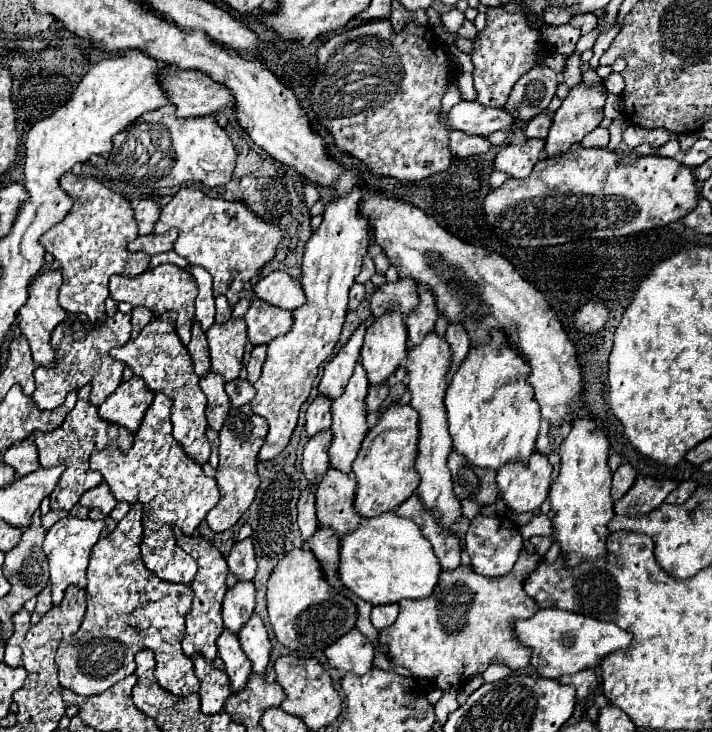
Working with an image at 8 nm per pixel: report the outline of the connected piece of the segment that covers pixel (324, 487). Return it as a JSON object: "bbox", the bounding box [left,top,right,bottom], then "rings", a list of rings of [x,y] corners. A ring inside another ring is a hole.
{"bbox":[317,468,361,536],"rings":[[[327,468],[317,486],[317,520],[335,528],[339,536],[355,530],[361,522],[361,516],[353,506],[355,482],[347,474],[341,474],[335,468]]]}

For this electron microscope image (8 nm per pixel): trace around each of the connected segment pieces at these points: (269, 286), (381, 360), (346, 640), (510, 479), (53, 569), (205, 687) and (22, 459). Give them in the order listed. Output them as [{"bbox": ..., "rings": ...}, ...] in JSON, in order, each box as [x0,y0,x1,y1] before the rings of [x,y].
[{"bbox":[253,272,305,310],"rings":[[[273,272],[261,278],[253,286],[253,292],[259,300],[265,300],[267,304],[283,310],[293,310],[305,300],[303,290],[299,288],[299,280],[293,280],[291,276],[287,278],[285,272]]]},{"bbox":[361,312,407,384],"rings":[[[385,312],[365,332],[361,348],[361,366],[367,372],[369,384],[385,382],[401,360],[407,356],[407,332],[401,312]]]},{"bbox":[325,628,375,676],"rings":[[[357,628],[341,636],[335,644],[325,648],[325,656],[329,660],[329,666],[339,672],[353,672],[357,676],[363,676],[373,668],[375,648],[367,636],[363,636]]]},{"bbox":[497,450,553,514],"rings":[[[533,450],[531,458],[529,458],[529,464],[521,464],[521,460],[511,460],[509,464],[505,464],[497,472],[497,486],[501,490],[503,500],[517,514],[529,512],[529,510],[537,510],[547,500],[549,484],[551,484],[551,472],[553,472],[553,466],[549,464],[547,456],[541,454],[539,450]]]},{"bbox":[43,518,103,606],"rings":[[[61,518],[45,536],[43,542],[43,552],[47,554],[49,560],[49,572],[51,572],[51,594],[53,594],[53,604],[59,606],[63,600],[63,594],[67,586],[75,584],[79,588],[85,588],[87,584],[87,566],[91,558],[91,550],[99,540],[103,522],[99,520],[81,520],[81,518]]]},{"bbox":[193,656,231,714],"rings":[[[193,656],[195,676],[201,680],[201,710],[205,714],[217,714],[223,710],[223,704],[227,696],[231,694],[229,676],[223,670],[217,670],[211,662],[207,662],[203,656]]]},{"bbox":[3,440,39,478],"rings":[[[23,440],[19,444],[13,444],[5,454],[3,460],[15,470],[17,478],[31,474],[33,470],[39,468],[39,460],[37,460],[37,448],[31,440]]]}]

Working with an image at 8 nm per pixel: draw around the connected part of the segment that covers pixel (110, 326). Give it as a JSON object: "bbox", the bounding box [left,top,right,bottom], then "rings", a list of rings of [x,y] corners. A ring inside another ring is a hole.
{"bbox":[33,312,131,410],"rings":[[[117,312],[113,318],[107,318],[101,326],[83,328],[83,322],[67,318],[53,330],[51,334],[51,348],[55,350],[55,366],[53,368],[37,368],[35,370],[35,394],[33,400],[41,410],[55,410],[65,402],[65,396],[71,390],[79,390],[85,384],[91,384],[91,404],[99,406],[101,402],[115,392],[121,384],[121,374],[125,364],[117,364],[111,360],[109,350],[113,346],[123,346],[129,342],[131,336],[131,316]]]}

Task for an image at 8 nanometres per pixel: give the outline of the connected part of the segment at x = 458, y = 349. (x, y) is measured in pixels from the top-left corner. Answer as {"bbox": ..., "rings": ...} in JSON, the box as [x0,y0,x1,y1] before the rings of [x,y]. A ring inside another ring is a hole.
{"bbox":[445,324,471,376],"rings":[[[447,324],[445,338],[453,350],[453,362],[449,368],[449,376],[453,376],[453,372],[459,368],[459,364],[463,362],[463,358],[467,356],[469,348],[471,348],[471,340],[469,340],[469,334],[465,332],[463,324]]]}

